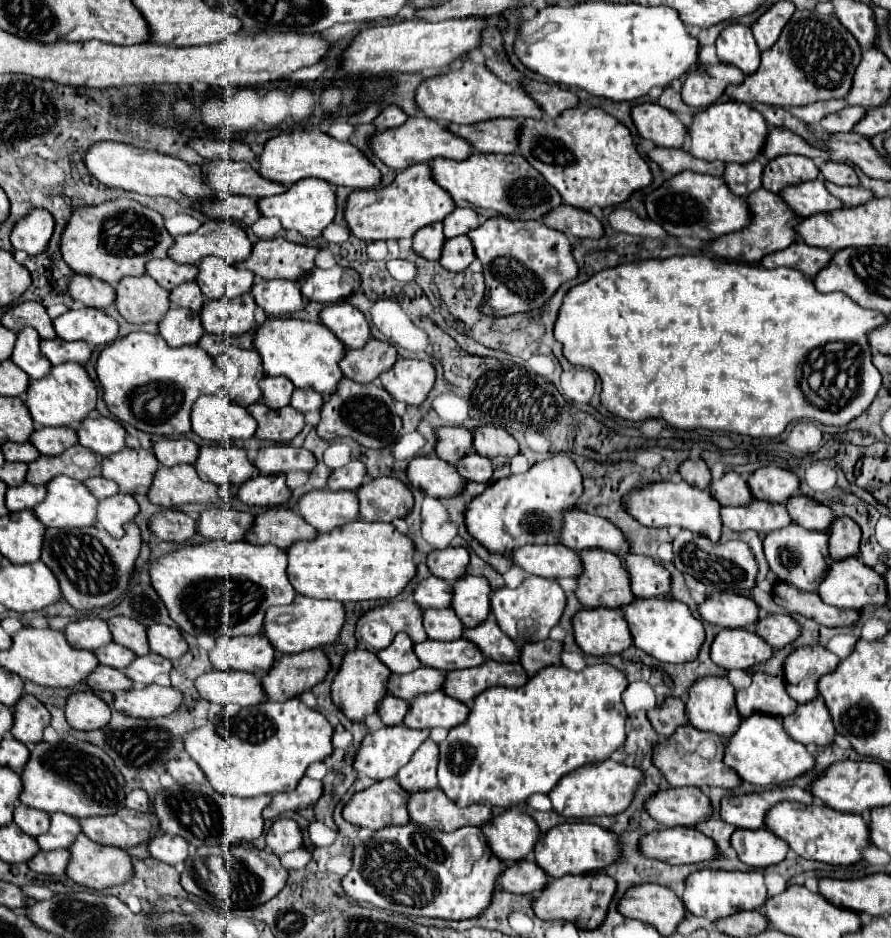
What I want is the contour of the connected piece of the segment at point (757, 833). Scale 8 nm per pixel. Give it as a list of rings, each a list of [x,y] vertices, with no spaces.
[[[735,829],[731,835],[731,847],[737,851],[737,857],[749,867],[761,869],[775,865],[785,859],[789,847],[775,833],[761,829]]]

